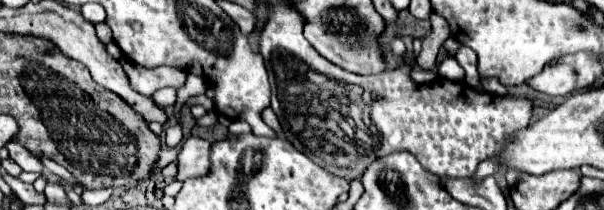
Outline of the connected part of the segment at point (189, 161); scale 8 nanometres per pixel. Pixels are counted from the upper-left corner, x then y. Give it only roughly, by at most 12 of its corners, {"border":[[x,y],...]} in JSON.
{"border":[[190,136],[178,156],[178,180],[210,170],[210,142]]}

